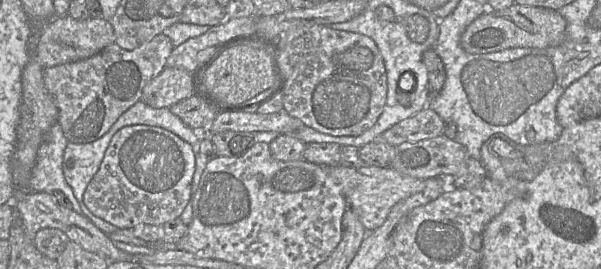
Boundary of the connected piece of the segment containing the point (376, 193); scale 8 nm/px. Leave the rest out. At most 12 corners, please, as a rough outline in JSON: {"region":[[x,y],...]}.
{"region":[[391,167],[326,168],[368,231],[427,179]]}

